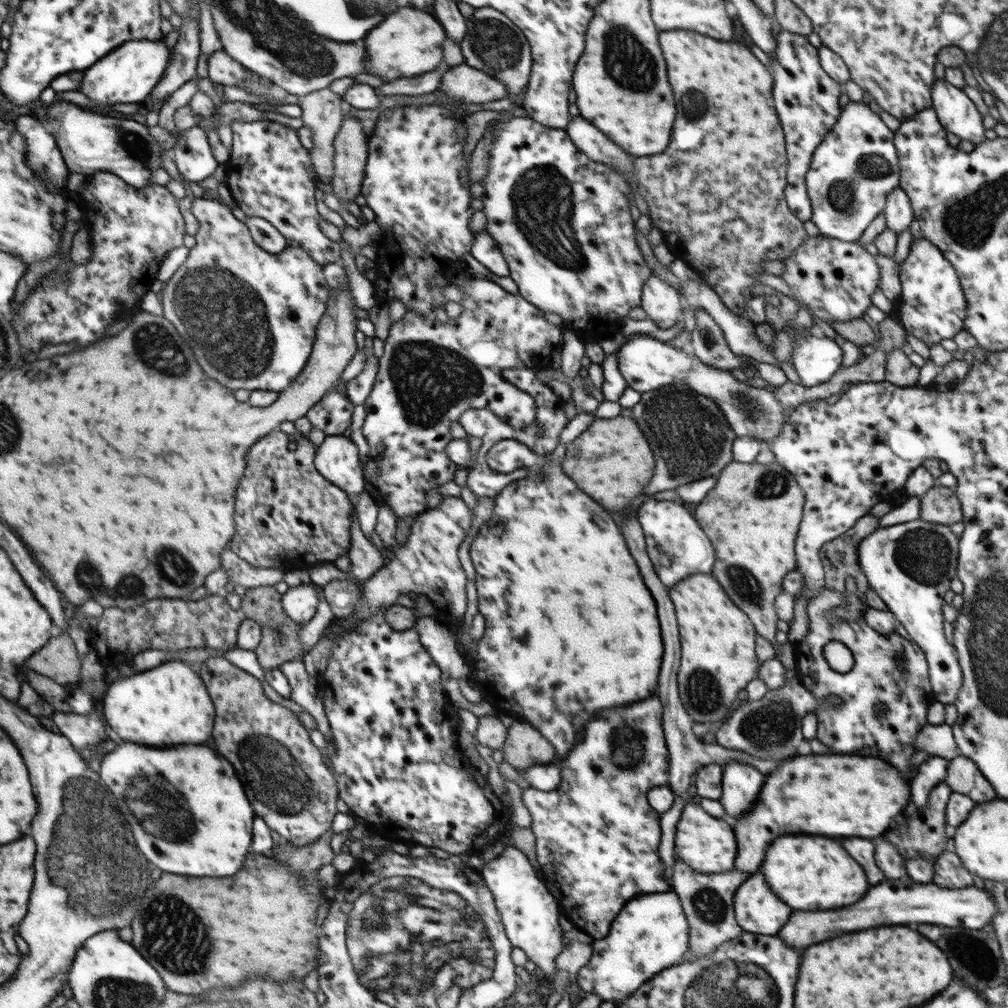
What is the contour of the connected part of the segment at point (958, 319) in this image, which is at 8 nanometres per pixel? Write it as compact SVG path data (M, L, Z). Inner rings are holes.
M925 238L913 239L910 254L900 266L899 280L901 281L901 298L895 303L899 312L899 320L906 333L920 339L929 347L938 344L942 339L954 339L964 330L964 318L966 318L966 300L962 285L956 270L939 248Z

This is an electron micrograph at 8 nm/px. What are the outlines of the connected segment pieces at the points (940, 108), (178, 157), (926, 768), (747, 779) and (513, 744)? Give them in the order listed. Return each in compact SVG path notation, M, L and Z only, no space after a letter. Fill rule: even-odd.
M936 78L931 94L931 108L936 111L938 120L947 132L956 134L960 140L969 140L974 145L986 140L986 128L982 125L983 114L963 89L950 84L944 78Z
M197 125L179 132L172 152L180 174L192 182L210 178L219 166L203 126Z
M930 756L928 760L919 766L919 772L910 784L911 803L915 805L919 811L927 810L930 791L940 782L945 781L949 762L950 761L946 761L944 758L938 756Z
M729 762L723 766L722 796L720 803L727 816L737 820L743 816L744 810L752 806L752 802L762 790L764 774L759 772L754 765L744 762Z
M514 720L500 750L504 751L504 761L516 770L548 765L558 760L548 739L536 727L522 720Z

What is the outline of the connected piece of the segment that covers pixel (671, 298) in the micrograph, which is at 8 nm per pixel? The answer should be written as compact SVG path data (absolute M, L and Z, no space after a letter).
M653 272L643 286L641 302L646 318L663 330L676 325L684 307L681 292Z

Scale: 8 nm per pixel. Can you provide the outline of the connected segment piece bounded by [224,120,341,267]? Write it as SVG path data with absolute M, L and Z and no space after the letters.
M260 120L260 121L252 121L252 122L244 122L244 121L234 121L231 124L232 134L233 134L233 143L232 150L230 152L229 159L224 163L226 166L226 183L227 187L230 189L232 198L235 200L235 204L238 208L241 208L246 214L246 216L258 217L264 219L270 224L274 225L281 233L286 237L286 244L288 247L300 247L304 249L312 259L317 264L320 264L324 267L329 263L337 263L341 258L341 246L340 243L336 241L332 241L330 238L324 235L324 232L320 230L318 227L318 222L320 222L321 216L317 211L318 198L317 198L317 188L316 188L316 180L319 180L318 175L316 175L316 169L312 167L312 157L310 157L310 150L306 149L298 139L298 131L291 127L278 127L275 126L274 123L269 120Z

